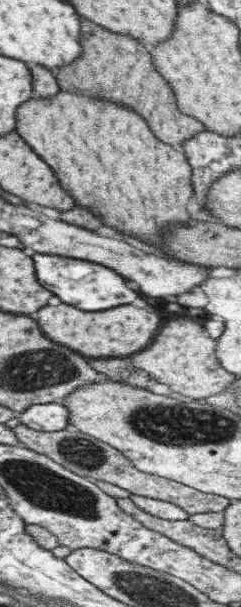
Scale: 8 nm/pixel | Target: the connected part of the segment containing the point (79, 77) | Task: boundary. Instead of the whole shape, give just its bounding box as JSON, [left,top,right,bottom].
[56,19,204,147]

